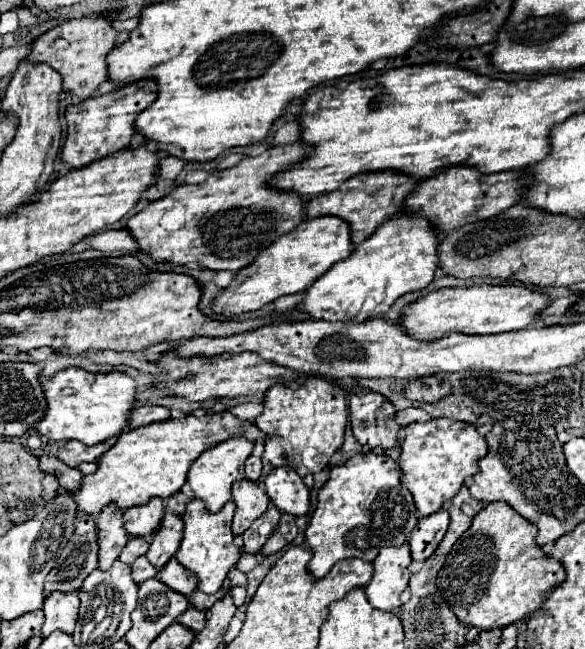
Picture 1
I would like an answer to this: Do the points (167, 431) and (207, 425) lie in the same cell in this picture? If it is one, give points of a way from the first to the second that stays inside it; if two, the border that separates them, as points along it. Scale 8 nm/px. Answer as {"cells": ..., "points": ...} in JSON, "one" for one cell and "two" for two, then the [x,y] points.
{"cells":"one","points":[[187,432]]}

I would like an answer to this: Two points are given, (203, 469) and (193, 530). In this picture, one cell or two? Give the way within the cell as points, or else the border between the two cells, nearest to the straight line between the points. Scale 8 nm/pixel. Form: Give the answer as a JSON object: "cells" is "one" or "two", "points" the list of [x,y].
{"cells":"two","points":[[194,499],[196,499],[197,501],[202,501],[204,503],[205,509],[208,510],[209,513],[219,512],[229,501],[232,501]]}

